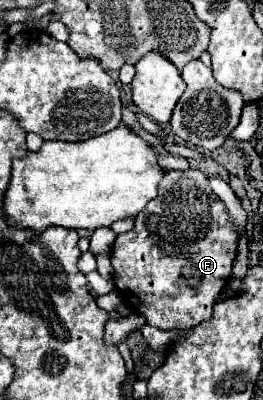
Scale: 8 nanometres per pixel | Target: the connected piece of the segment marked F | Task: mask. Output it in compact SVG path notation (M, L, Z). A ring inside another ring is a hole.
M199 168L165 170L163 180L159 182L159 196L147 202L147 208L143 208L135 220L135 228L119 234L111 250L113 280L123 296L123 304L135 314L141 314L149 326L163 332L191 328L209 320L213 304L231 276L233 260L237 256L237 240L239 232L225 210L225 204L209 188L209 180Z

